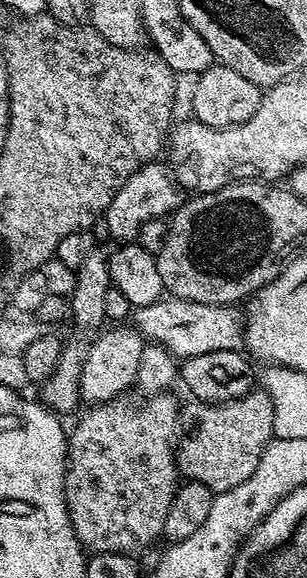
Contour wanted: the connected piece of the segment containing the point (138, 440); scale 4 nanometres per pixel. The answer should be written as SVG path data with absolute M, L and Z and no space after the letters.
M163 391L147 396L146 401L137 405L134 401L129 401L129 396L123 395L114 401L106 401L103 405L96 405L87 408L86 414L78 421L78 426L68 433L66 442L66 510L70 513L70 522L74 528L74 534L78 541L87 550L94 553L125 553L133 554L133 549L137 551L146 551L151 548L154 540L159 540L164 531L164 519L168 519L168 507L172 507L172 499L176 495L180 484L180 474L178 471L178 458L176 450L178 447L178 438L180 436L180 401L174 397L169 397L169 392Z

